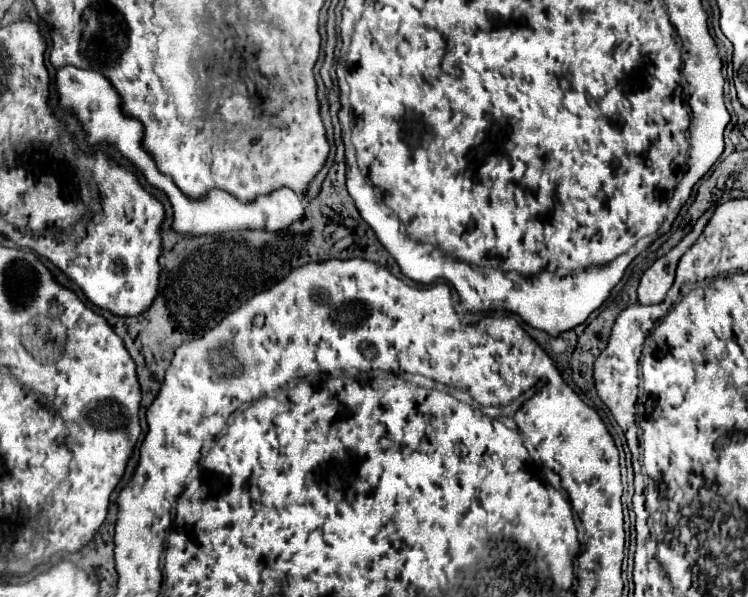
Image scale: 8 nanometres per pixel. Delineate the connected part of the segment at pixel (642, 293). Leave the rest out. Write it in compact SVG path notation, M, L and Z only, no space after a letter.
M716 206L706 210L702 214L702 218L694 224L690 234L684 240L680 240L680 244L674 246L666 256L658 258L642 274L642 280L640 280L640 286L638 286L638 302L640 304L660 304L666 298L666 292L670 290L670 286L674 282L674 272L676 272L676 266L678 266L678 260L684 256L686 250L690 250L696 244L698 236L704 232L704 226L712 218L714 210L716 210Z

